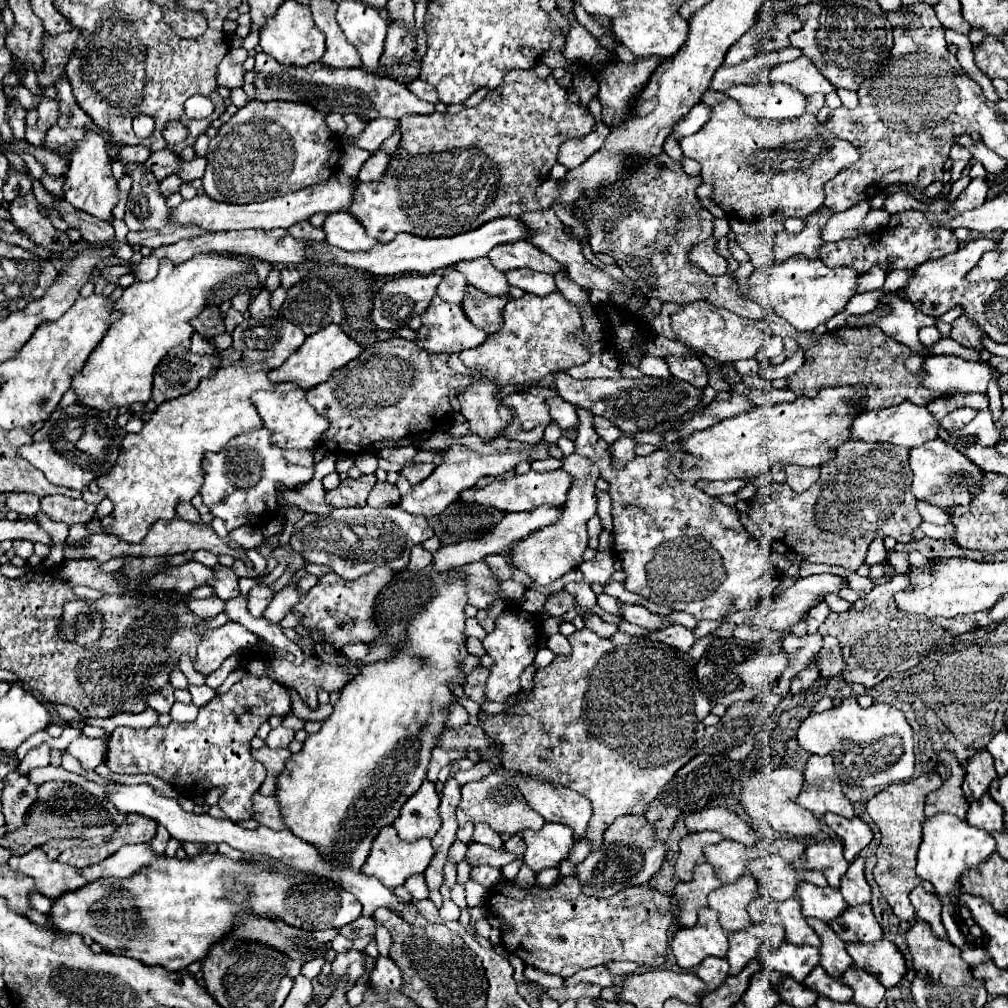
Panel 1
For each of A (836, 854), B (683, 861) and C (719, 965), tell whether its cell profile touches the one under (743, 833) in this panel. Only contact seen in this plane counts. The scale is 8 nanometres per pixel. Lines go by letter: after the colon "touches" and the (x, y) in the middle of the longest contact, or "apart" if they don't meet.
A: apart
B: touches (709, 830)
C: apart

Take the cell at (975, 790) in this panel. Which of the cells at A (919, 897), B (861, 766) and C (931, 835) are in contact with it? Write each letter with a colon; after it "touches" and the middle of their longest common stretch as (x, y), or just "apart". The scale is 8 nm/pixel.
A: apart
B: apart
C: apart

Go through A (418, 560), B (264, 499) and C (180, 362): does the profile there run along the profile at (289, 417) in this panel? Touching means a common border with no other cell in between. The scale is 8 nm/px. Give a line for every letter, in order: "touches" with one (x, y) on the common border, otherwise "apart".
A: apart
B: touches (283, 446)
C: apart

